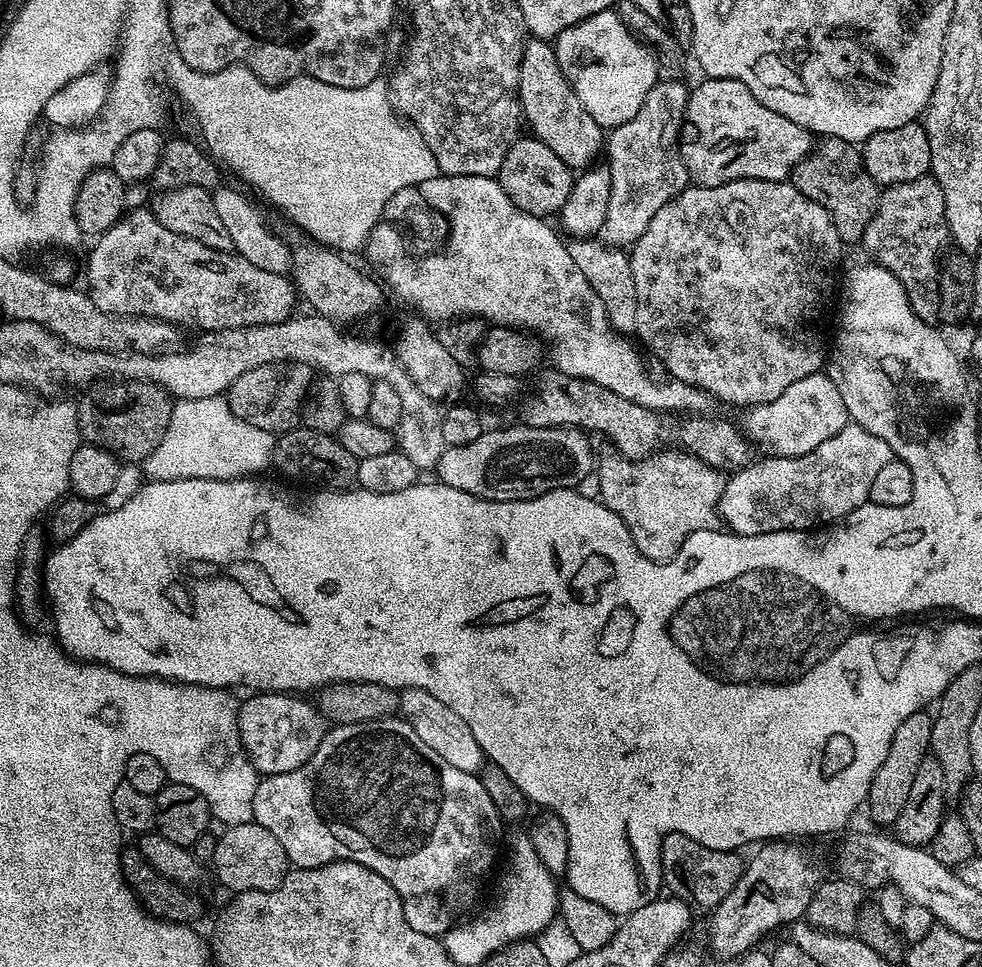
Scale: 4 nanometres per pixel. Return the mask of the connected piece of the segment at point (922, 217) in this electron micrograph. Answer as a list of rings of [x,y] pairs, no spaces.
[[[930,174],[917,180],[885,187],[880,193],[880,205],[876,207],[870,226],[866,226],[862,247],[875,263],[898,278],[910,302],[912,312],[930,325],[939,318],[937,295],[938,246],[950,242],[946,222],[946,202],[938,182]]]

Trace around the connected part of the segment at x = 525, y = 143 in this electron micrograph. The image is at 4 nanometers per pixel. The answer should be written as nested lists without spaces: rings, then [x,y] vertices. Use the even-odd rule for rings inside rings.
[[[535,138],[527,139],[513,140],[500,167],[498,179],[502,190],[506,190],[514,206],[518,206],[531,216],[548,218],[551,217],[551,212],[552,215],[559,213],[570,198],[574,172],[566,166],[566,162],[562,162],[562,158],[558,158],[558,154],[554,154],[554,150],[550,150],[550,146],[546,146],[541,140]]]

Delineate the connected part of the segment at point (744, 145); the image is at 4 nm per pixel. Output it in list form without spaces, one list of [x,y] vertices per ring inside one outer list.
[[[701,79],[697,88],[693,87],[688,94],[688,109],[684,112],[682,127],[678,137],[680,157],[688,171],[689,181],[702,188],[713,188],[735,180],[774,180],[784,182],[792,172],[808,157],[814,147],[813,133],[807,128],[790,122],[782,114],[767,108],[741,80]]]

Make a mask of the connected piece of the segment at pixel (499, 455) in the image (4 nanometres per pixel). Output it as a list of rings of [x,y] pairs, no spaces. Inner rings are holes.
[[[519,426],[520,428],[500,428],[497,432],[485,430],[481,436],[474,438],[466,446],[445,447],[442,458],[438,458],[434,469],[435,479],[446,486],[454,486],[454,490],[462,490],[471,496],[477,496],[483,500],[532,500],[535,496],[541,496],[547,492],[553,492],[555,488],[576,488],[594,472],[594,456],[592,460],[592,448],[588,445],[589,437],[581,432],[579,428],[534,428],[531,426]]]

